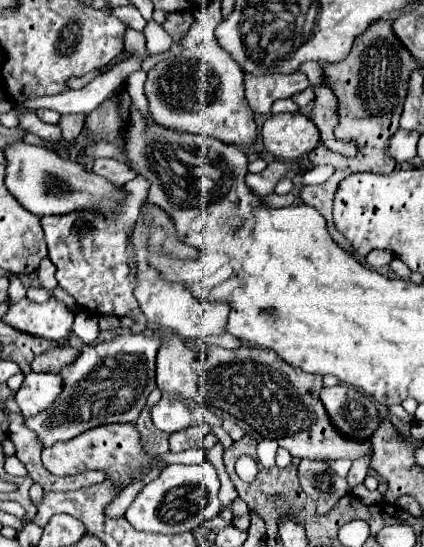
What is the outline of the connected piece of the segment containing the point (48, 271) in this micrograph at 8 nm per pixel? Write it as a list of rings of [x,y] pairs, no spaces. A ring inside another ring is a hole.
[[[44,257],[42,263],[40,263],[40,267],[38,267],[38,281],[40,281],[42,289],[52,291],[58,285],[54,273],[56,273],[56,267],[52,265],[52,261],[48,261],[48,257]]]

